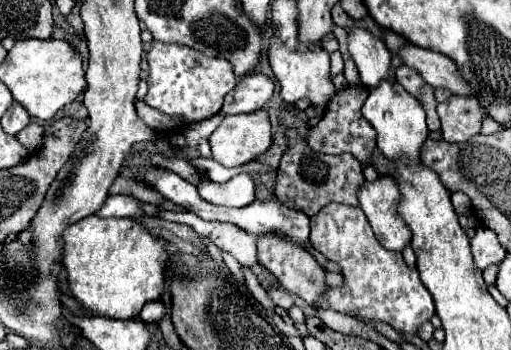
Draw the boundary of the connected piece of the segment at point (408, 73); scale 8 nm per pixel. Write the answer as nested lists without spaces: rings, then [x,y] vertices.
[[[401,65],[401,67],[397,69],[395,79],[397,79],[415,99],[419,99],[419,103],[423,105],[423,109],[425,109],[425,113],[427,113],[427,125],[429,125],[429,129],[431,129],[431,131],[437,131],[437,129],[441,127],[441,123],[439,123],[439,117],[437,117],[437,111],[435,111],[437,101],[435,101],[435,97],[433,97],[433,87],[427,85],[427,83],[419,77],[419,73],[415,73],[415,69],[405,67],[405,65]]]

